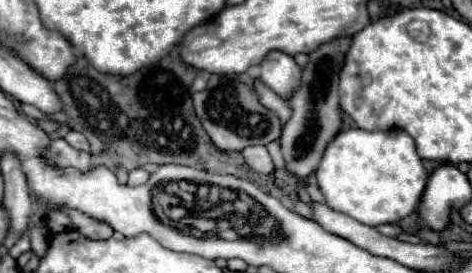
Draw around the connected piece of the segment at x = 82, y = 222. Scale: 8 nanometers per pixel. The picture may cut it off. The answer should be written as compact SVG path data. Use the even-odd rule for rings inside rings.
M60 207L58 211L64 213L64 215L68 215L70 221L72 221L72 225L74 225L74 229L80 231L88 239L110 239L114 235L114 229L108 223L104 223L100 219L94 219L94 217L82 213L78 209Z

